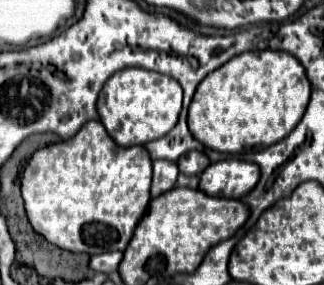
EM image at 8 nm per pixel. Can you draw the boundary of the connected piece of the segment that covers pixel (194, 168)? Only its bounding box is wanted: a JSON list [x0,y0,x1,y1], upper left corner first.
[177,151,209,175]

